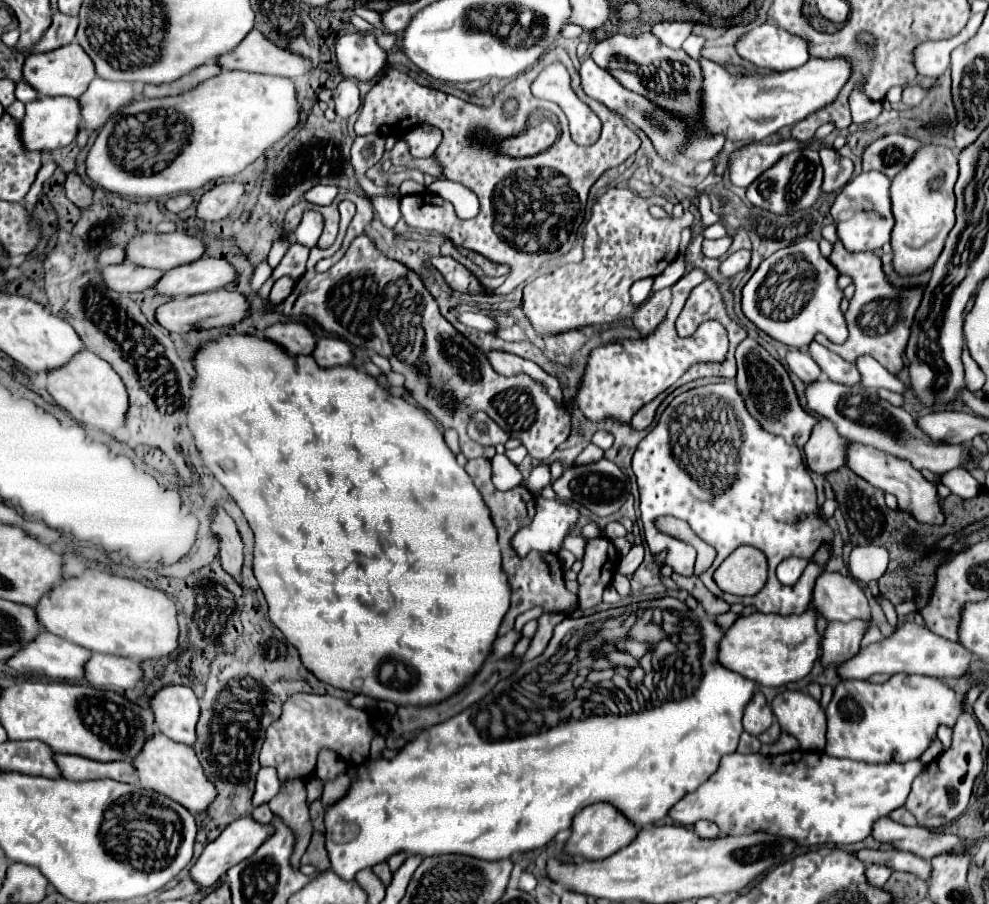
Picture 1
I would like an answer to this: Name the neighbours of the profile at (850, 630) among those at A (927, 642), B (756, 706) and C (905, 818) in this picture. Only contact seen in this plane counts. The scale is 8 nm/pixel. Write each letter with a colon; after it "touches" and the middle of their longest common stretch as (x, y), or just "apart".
A: touches (850, 658)
B: apart
C: apart

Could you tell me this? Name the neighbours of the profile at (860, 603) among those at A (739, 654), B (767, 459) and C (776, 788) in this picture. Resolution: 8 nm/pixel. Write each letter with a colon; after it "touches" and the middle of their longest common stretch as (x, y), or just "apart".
A: touches (814, 610)
B: touches (814, 586)
C: apart

